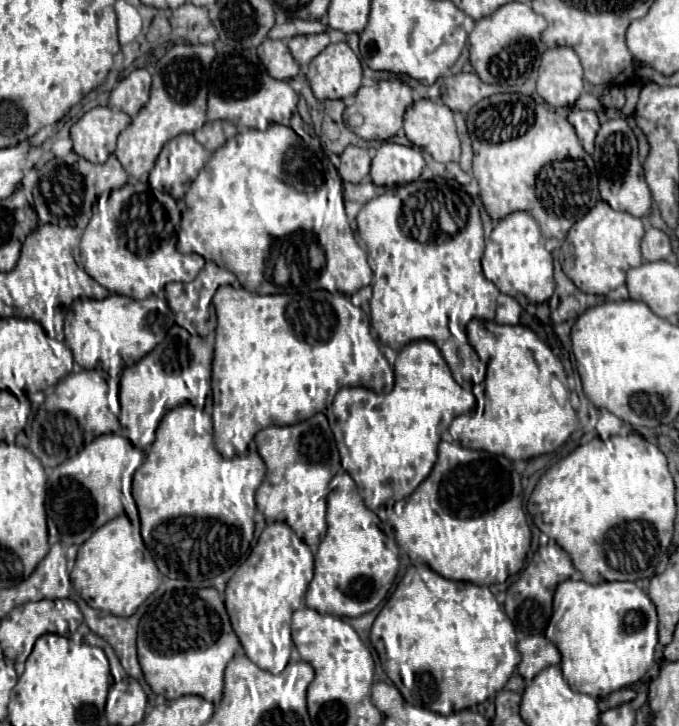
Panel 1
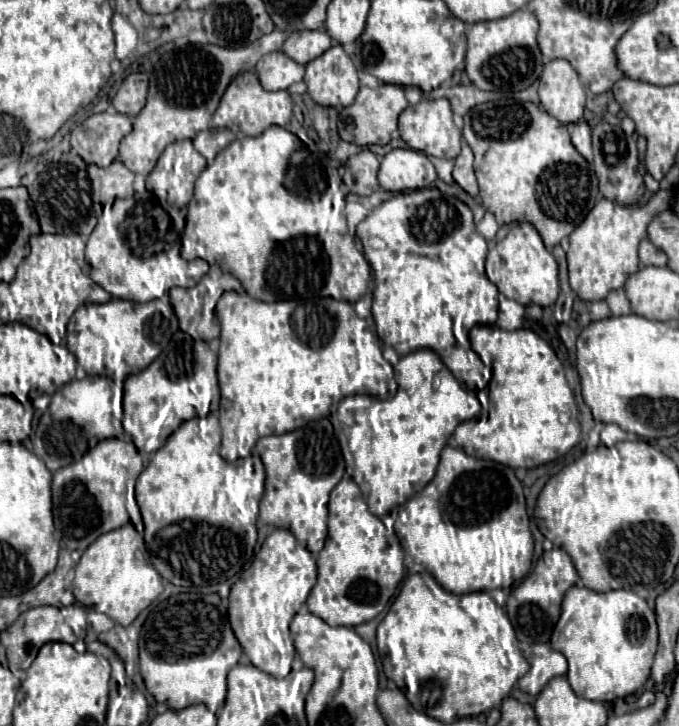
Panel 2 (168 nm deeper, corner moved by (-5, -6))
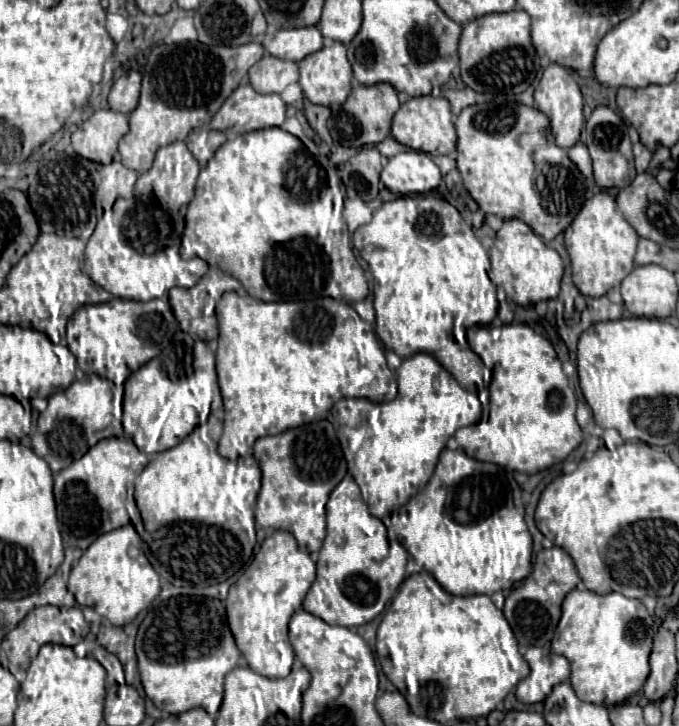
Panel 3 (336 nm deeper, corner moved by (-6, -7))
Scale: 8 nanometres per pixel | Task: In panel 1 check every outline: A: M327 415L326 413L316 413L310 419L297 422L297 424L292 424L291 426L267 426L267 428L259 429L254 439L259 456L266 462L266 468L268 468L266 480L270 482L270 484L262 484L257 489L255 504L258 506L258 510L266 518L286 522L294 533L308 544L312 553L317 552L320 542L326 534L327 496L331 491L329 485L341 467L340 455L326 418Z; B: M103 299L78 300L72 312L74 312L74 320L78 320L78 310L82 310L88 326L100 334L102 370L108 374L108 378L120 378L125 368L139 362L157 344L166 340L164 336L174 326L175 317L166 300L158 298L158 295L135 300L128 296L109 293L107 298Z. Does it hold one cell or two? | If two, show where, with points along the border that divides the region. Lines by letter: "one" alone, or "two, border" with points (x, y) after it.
A: one
B: one

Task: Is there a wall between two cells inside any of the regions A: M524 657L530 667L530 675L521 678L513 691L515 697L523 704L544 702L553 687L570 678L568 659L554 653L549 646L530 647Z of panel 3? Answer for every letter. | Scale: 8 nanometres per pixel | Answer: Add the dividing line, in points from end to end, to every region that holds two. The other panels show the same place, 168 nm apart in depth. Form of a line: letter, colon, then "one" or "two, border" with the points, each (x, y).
A: one

